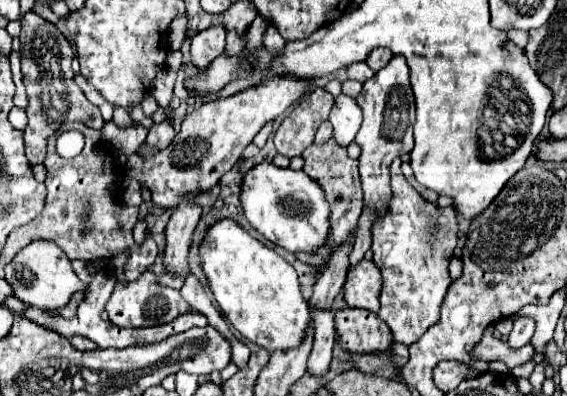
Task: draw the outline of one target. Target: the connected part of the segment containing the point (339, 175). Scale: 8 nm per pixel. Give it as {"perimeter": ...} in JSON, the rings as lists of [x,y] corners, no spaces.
{"perimeter":[[[329,139],[325,145],[311,145],[305,153],[305,167],[303,171],[319,183],[323,189],[327,203],[331,207],[331,217],[329,217],[329,243],[319,247],[315,253],[323,257],[327,263],[327,257],[331,255],[331,249],[335,245],[343,245],[347,237],[351,237],[351,229],[357,227],[357,219],[361,213],[361,195],[359,195],[359,173],[357,173],[357,161],[349,159],[347,149],[343,149],[337,141]]]}

